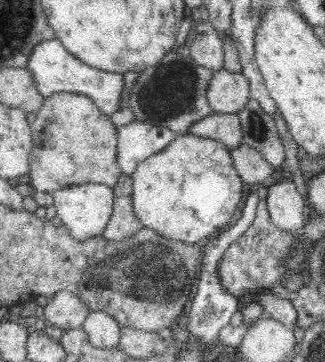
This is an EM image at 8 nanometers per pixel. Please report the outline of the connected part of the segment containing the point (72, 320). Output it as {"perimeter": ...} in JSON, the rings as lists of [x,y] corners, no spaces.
{"perimeter":[[[68,290],[56,292],[52,298],[42,302],[47,320],[63,330],[82,326],[86,316],[94,309],[87,301]]]}

